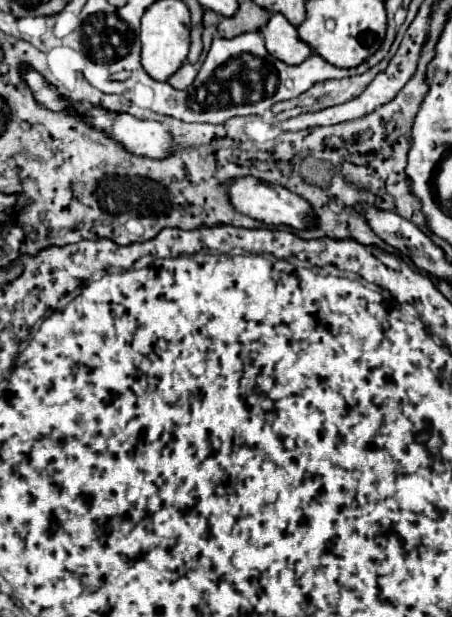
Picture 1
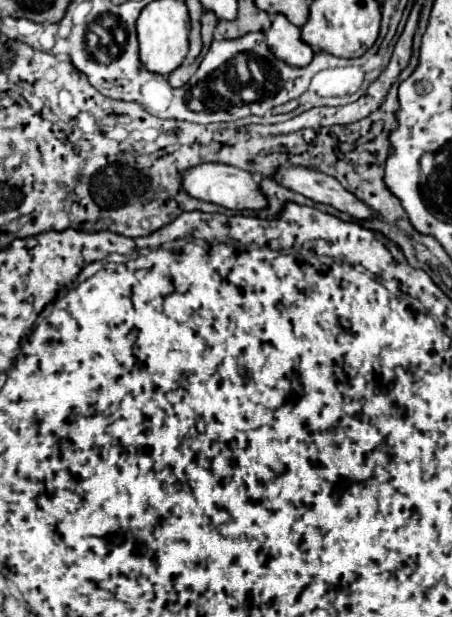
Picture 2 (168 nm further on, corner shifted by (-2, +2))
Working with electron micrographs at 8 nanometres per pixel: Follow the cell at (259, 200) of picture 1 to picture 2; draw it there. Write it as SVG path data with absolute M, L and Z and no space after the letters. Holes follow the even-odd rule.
M204 163L204 165L184 169L182 187L190 197L210 201L226 209L238 209L238 211L240 209L264 209L268 205L254 175L242 169L236 169L232 165L224 165L224 163Z

